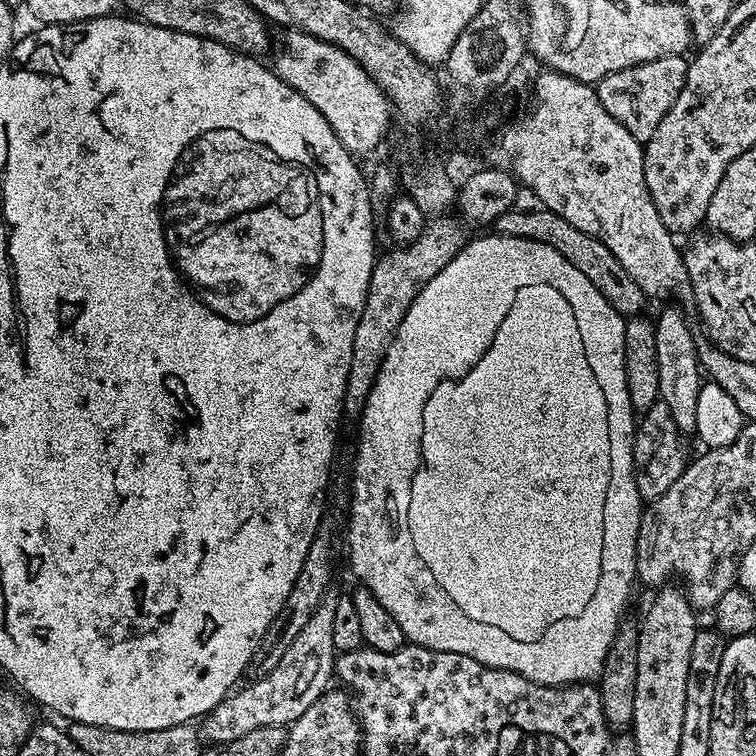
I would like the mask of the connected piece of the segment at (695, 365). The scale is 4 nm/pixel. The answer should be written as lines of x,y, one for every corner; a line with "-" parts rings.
674,308
664,309
653,323
655,330
655,362
658,364
659,401
670,412
682,434
695,433
695,407
698,404
698,390
702,383
696,341
685,318

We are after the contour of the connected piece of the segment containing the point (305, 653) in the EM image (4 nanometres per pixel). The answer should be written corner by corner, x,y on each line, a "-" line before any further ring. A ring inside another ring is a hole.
330,598
321,601
270,674
259,677
242,692
233,691
199,721
199,731
207,743
209,740
215,746
223,746
263,726
289,727
327,692
335,673
336,651
331,633
335,604

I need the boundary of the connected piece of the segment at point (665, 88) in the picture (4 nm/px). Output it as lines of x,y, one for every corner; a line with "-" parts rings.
683,55
663,56
662,58
651,60
645,64
630,66
626,70
618,70
614,74
605,76
599,84
595,85
596,97
600,99
601,106
604,107
618,123
624,126
630,134
634,134
636,140
646,142
654,134
658,122
662,122
662,118
670,110
670,106
674,106
674,102
682,90
689,66
689,61
684,59
685,57

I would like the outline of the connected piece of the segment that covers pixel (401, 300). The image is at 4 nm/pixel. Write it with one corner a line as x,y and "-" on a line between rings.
445,214
439,218
432,218
424,225
424,229
414,242
405,248
393,247
379,257
372,268
370,286
366,294
366,302
362,306
362,314
358,318
358,326
354,330
354,346
350,354
350,374
346,378
344,391
344,406
342,409
345,417
359,417
364,410
364,403
376,381
378,370
382,366
382,358
402,322
406,318
406,310
418,298
422,286
446,266
464,247
466,235
464,228
456,220
451,220
451,215

